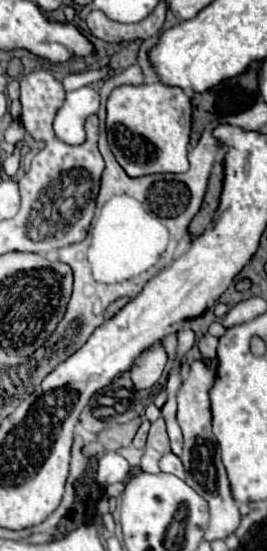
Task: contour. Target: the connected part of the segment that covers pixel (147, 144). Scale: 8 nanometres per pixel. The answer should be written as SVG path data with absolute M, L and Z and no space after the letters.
M162 83L136 87L122 85L110 93L106 109L110 149L130 177L144 177L152 173L186 173L192 105L182 89L166 89Z

